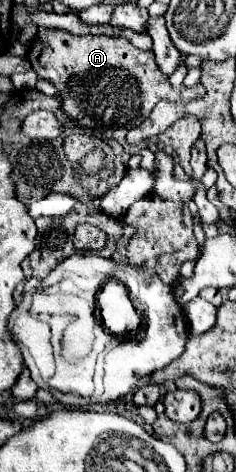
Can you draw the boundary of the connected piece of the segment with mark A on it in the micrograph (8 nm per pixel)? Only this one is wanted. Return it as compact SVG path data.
M38 28L26 58L40 78L46 78L60 90L62 110L68 112L74 122L102 138L118 140L130 154L136 154L136 148L126 142L126 132L138 126L140 116L148 116L158 100L184 102L206 94L202 84L194 88L174 88L158 70L154 52L140 50L124 38L74 36L58 28Z

